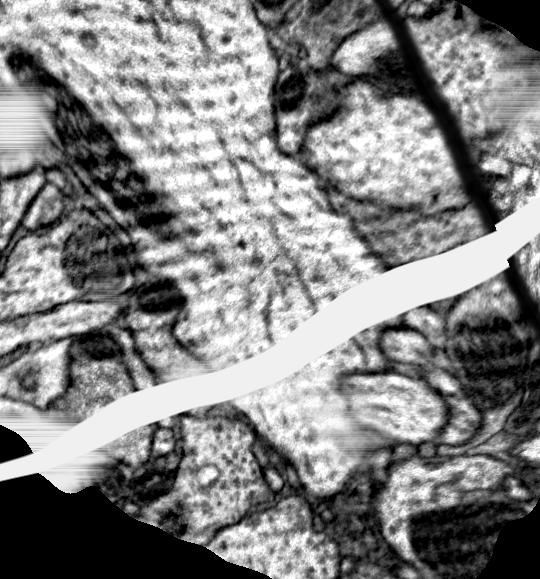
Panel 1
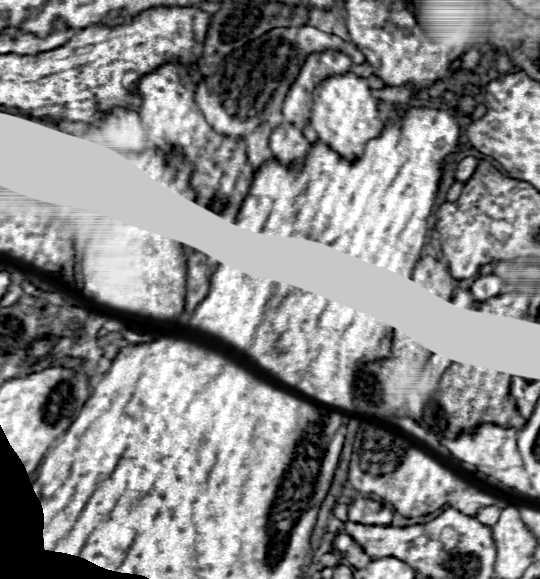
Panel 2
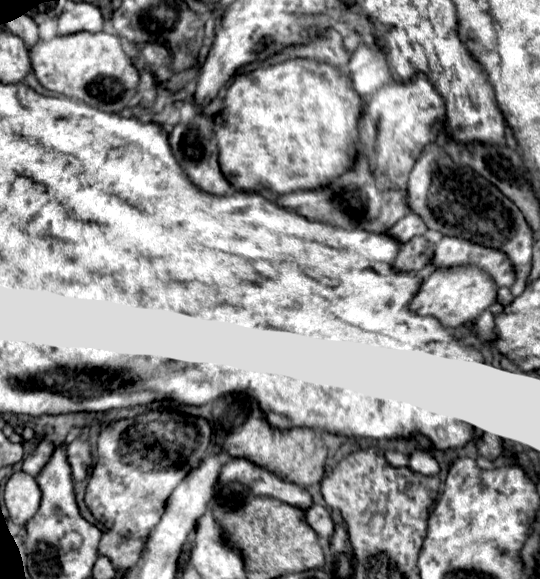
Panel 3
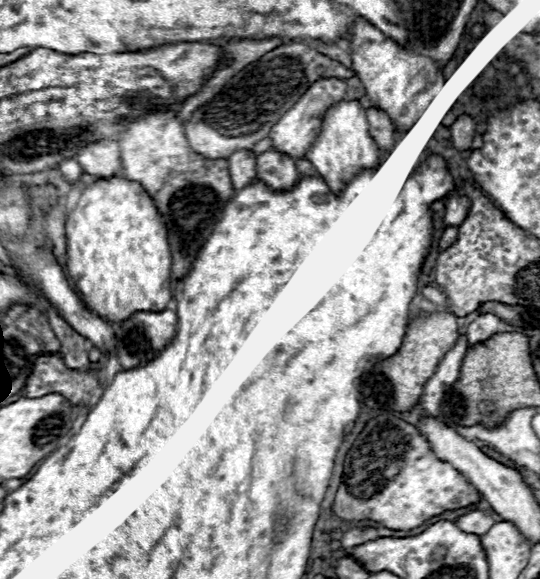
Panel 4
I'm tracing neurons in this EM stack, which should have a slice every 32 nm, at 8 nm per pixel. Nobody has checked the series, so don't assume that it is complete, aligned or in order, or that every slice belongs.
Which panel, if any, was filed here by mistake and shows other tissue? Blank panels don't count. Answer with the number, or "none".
none

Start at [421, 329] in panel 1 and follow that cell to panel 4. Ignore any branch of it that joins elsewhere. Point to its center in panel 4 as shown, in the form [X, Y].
[242, 162]

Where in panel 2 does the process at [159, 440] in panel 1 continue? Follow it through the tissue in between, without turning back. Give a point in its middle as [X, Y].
[487, 287]

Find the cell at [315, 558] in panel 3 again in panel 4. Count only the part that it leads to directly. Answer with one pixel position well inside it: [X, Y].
[497, 378]

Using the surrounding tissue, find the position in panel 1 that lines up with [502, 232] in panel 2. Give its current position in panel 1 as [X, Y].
[203, 474]

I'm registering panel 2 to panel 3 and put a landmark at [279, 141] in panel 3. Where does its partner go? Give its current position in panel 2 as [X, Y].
[143, 294]

